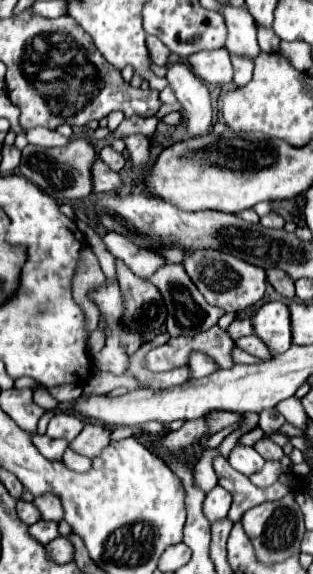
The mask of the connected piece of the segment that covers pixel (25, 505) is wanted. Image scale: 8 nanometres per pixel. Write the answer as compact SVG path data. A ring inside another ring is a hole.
M18 502L16 504L16 510L18 510L18 516L20 516L20 520L24 520L24 524L36 524L40 518L42 518L42 514L40 514L40 510L32 504L32 502Z

